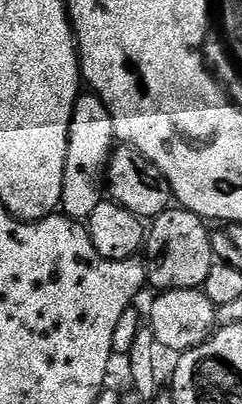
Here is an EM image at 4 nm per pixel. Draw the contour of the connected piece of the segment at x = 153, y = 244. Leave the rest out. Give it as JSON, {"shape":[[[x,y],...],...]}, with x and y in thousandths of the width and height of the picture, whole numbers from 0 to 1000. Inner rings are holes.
{"shape":[[[707,512],[632,540],[595,609],[603,693],[624,718],[835,715],[847,708],[860,671],[893,653],[868,599],[876,577],[851,564],[860,557],[839,540],[748,512]]]}

